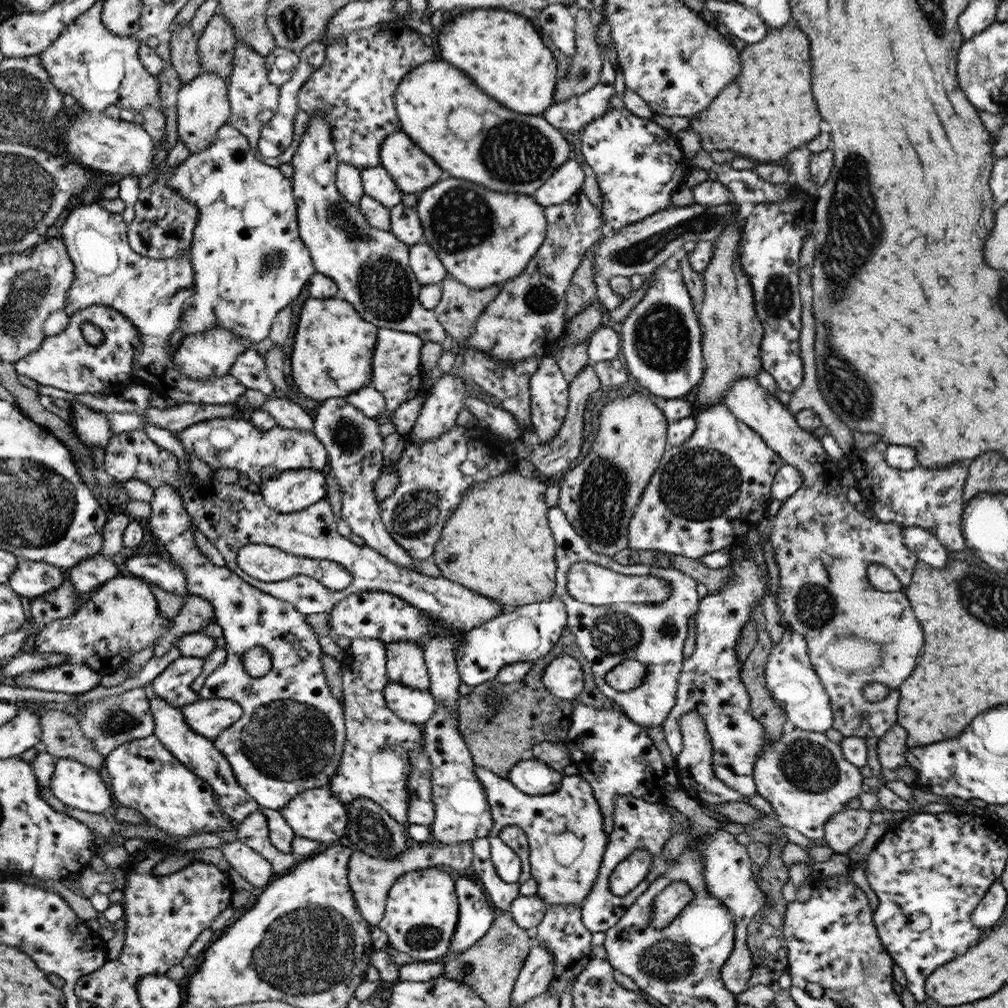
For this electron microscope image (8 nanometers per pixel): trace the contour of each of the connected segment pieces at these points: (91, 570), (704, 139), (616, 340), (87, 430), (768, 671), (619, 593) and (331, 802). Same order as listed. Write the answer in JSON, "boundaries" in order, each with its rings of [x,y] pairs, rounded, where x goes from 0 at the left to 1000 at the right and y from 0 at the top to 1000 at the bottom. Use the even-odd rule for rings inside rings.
{"boundaries":[[[[100,548],[95,549],[87,556],[77,559],[68,566],[74,586],[78,591],[85,592],[91,585],[112,574],[119,563],[114,561],[111,554],[105,553]]],[[[788,21],[776,28],[763,28],[754,42],[740,45],[735,51],[735,70],[733,74],[710,95],[695,111],[686,116],[684,127],[694,133],[695,147],[704,152],[706,149],[724,149],[728,153],[744,157],[749,161],[777,162],[777,156],[798,141],[804,141],[813,133],[813,115],[811,103],[804,89],[806,65],[804,41]]],[[[599,318],[585,333],[583,354],[587,360],[608,357],[616,347],[616,333],[608,326],[607,321]]],[[[81,399],[68,400],[71,406],[70,413],[79,413],[79,438],[87,444],[106,444],[112,433],[108,415],[101,408],[95,409]]],[[[781,625],[776,634],[768,639],[759,661],[759,676],[766,692],[777,702],[781,714],[789,722],[818,727],[826,721],[822,688],[806,661],[801,648],[801,637],[796,630]]],[[[572,558],[563,567],[563,586],[573,596],[589,601],[609,598],[651,598],[663,593],[664,577],[650,571],[621,571],[583,558]]],[[[325,781],[308,783],[302,787],[295,788],[286,799],[277,804],[284,815],[291,820],[292,827],[295,830],[306,831],[320,836],[322,840],[327,837],[333,837],[337,829],[341,829],[345,810],[343,802],[337,798],[337,793],[333,791]]]]}

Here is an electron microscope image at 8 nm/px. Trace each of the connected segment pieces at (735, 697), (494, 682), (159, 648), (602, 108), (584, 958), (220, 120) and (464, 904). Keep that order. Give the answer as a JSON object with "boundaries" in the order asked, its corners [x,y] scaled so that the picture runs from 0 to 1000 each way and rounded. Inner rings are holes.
{"boundaries":[[[[731,554],[726,556],[724,562],[727,568],[723,577],[712,587],[704,587],[696,592],[693,597],[692,607],[689,609],[690,616],[690,643],[684,653],[678,654],[677,665],[675,666],[672,679],[671,696],[667,701],[664,710],[655,720],[660,728],[661,736],[665,744],[672,750],[677,744],[676,720],[673,719],[677,709],[689,704],[699,716],[707,742],[706,758],[709,769],[719,776],[724,782],[739,791],[750,788],[749,772],[747,762],[751,750],[759,744],[759,724],[755,716],[745,709],[744,691],[740,682],[734,673],[735,658],[729,648],[729,639],[738,625],[738,620],[743,616],[745,603],[754,599],[754,593],[758,591],[758,572],[752,561],[745,554]]],[[[561,626],[555,637],[542,651],[535,653],[527,661],[526,667],[514,675],[514,679],[498,679],[490,672],[468,683],[464,689],[457,689],[454,693],[453,720],[458,732],[467,746],[471,760],[482,761],[496,772],[503,772],[507,762],[519,752],[525,750],[527,742],[535,736],[557,736],[562,732],[567,712],[560,712],[552,708],[552,692],[542,687],[538,681],[538,670],[547,655],[554,653],[558,648],[567,650],[573,654],[579,663],[581,681],[578,681],[577,688],[574,688],[572,696],[581,700],[598,703],[608,701],[611,696],[599,690],[587,675],[587,666],[582,653],[570,637],[570,632],[564,626]]],[[[187,589],[180,606],[172,613],[168,627],[160,631],[153,640],[152,650],[163,651],[183,629],[198,627],[209,618],[211,613],[213,613],[211,601],[206,595]]],[[[598,58],[596,76],[593,83],[575,95],[566,95],[563,100],[550,101],[537,115],[550,127],[560,127],[563,131],[575,131],[586,119],[599,115],[605,106],[605,97],[609,95],[610,65]]],[[[554,898],[542,903],[540,912],[527,925],[530,937],[541,938],[543,943],[550,949],[550,970],[546,972],[543,982],[553,984],[556,990],[562,981],[562,977],[567,973],[567,969],[573,969],[579,959],[585,954],[588,941],[585,925],[577,916],[576,901],[571,898]]],[[[199,69],[194,77],[182,83],[177,90],[176,111],[178,138],[187,146],[188,153],[210,144],[215,129],[227,119],[229,113],[226,78],[212,70]]],[[[468,868],[449,870],[455,913],[447,931],[446,947],[460,944],[472,937],[484,925],[494,906]]]]}

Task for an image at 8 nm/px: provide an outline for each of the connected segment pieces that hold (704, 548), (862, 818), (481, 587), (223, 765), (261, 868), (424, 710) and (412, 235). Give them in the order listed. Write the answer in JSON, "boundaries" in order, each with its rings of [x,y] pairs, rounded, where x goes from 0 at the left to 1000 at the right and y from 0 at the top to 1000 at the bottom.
{"boundaries":[[[[719,401],[705,402],[688,410],[688,432],[675,442],[663,442],[648,467],[639,490],[624,518],[623,542],[633,547],[659,548],[687,555],[734,539],[753,517],[744,517],[746,508],[760,508],[766,498],[765,480],[777,456],[746,425],[734,419]]],[[[837,803],[818,815],[818,828],[815,836],[826,846],[841,847],[854,835],[863,821],[865,804]]],[[[502,467],[479,479],[465,482],[454,504],[442,515],[430,548],[429,554],[438,565],[439,573],[464,582],[464,585],[487,593],[503,603],[550,593],[553,566],[552,541],[545,523],[544,502],[541,496],[545,478],[541,475],[541,480],[538,480],[538,475],[534,478],[518,470]]],[[[150,678],[143,681],[144,688],[149,692],[150,704],[154,710],[154,728],[176,753],[202,776],[208,779],[212,785],[212,792],[217,803],[232,815],[240,815],[243,812],[258,803],[251,789],[248,789],[236,775],[231,767],[230,758],[214,741],[208,732],[204,732],[192,726],[188,717],[184,715],[184,709],[180,702],[173,700],[163,692],[157,692],[151,685]]],[[[236,833],[222,836],[219,843],[230,861],[252,878],[255,885],[264,881],[270,870],[274,870],[268,854]]],[[[385,677],[380,685],[383,698],[403,716],[419,720],[432,707],[434,698],[429,688],[399,678]]],[[[397,201],[388,206],[388,230],[391,234],[405,244],[421,238],[420,224],[410,205]]]]}

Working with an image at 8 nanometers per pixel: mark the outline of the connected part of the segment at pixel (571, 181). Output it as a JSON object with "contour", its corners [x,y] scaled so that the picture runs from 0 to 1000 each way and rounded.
{"contour":[[[564,158],[552,168],[528,195],[539,205],[558,202],[577,188],[579,180],[580,171],[576,163]]]}

